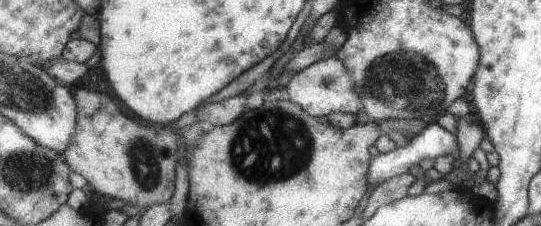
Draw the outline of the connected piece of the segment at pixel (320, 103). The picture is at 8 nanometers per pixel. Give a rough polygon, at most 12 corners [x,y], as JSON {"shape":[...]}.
{"shape":[[338,56],[296,72],[286,85],[310,116],[362,114],[356,83]]}

